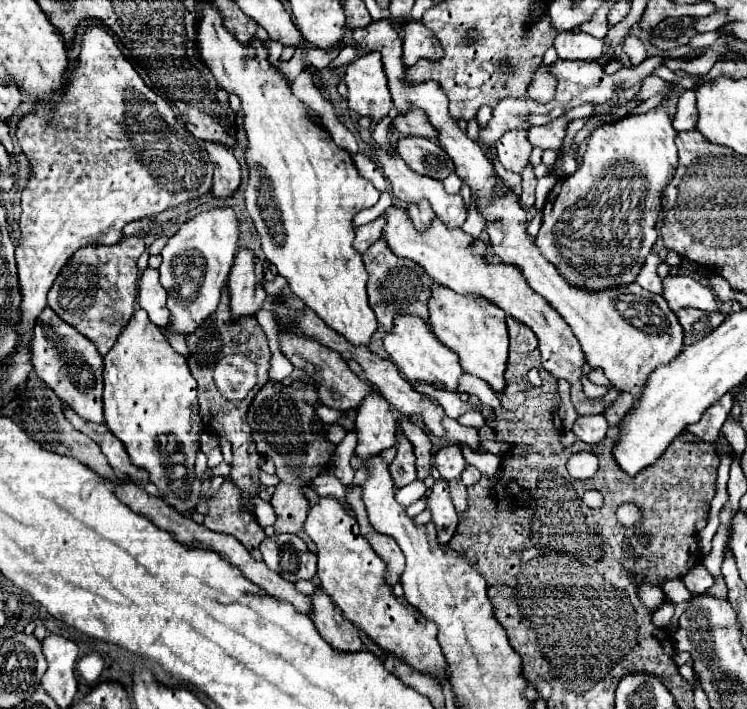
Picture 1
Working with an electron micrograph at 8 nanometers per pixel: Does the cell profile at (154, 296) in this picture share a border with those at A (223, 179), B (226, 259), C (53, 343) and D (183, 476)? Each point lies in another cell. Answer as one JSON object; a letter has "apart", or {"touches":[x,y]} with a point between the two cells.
{"A":"apart","B":{"touches":[166,298]},"C":"apart","D":{"touches":[149,318]}}

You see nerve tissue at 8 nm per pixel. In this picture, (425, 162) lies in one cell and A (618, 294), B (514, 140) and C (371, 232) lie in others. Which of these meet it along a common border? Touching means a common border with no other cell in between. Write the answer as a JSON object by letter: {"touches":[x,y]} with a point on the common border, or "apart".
{"A":{"touches":[447,154]},"B":"apart","C":"apart"}

